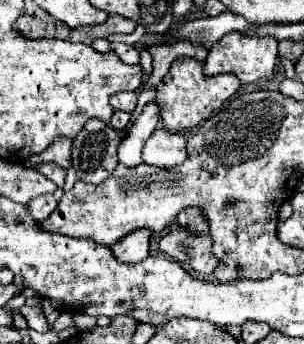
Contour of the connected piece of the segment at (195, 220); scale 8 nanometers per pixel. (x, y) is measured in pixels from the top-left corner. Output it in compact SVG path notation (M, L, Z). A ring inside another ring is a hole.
M185 207L179 217L177 217L177 223L183 225L183 227L189 227L193 231L199 231L199 233L209 233L209 227L205 223L205 219L201 217L203 209L201 207Z

